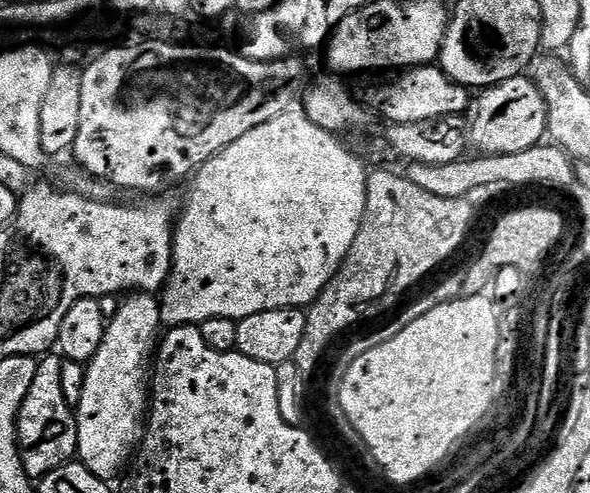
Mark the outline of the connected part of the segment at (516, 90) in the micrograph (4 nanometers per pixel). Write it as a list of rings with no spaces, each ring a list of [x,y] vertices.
[[[524,74],[516,75],[514,79],[484,88],[478,99],[476,96],[471,111],[471,143],[474,148],[478,147],[478,152],[487,155],[523,153],[523,149],[538,146],[546,138],[548,111],[544,98],[534,80],[525,78]]]

